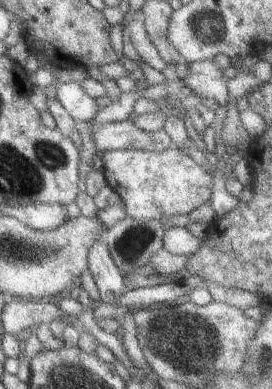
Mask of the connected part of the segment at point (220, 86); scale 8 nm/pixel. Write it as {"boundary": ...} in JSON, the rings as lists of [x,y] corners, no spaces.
{"boundary":[[[198,60],[187,64],[187,74],[183,83],[191,93],[204,99],[214,99],[220,109],[223,109],[227,93],[227,77],[223,77],[222,69],[213,65],[212,60]]]}

